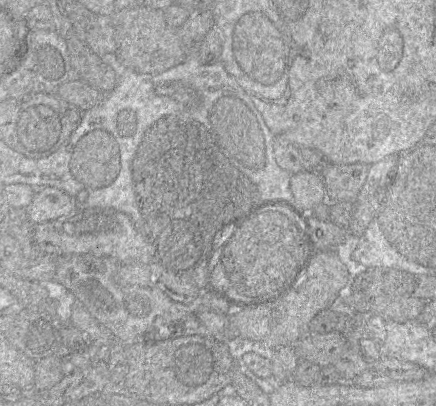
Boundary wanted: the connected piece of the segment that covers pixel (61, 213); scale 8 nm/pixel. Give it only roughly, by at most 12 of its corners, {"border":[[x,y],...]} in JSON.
{"border":[[54,187],[37,188],[25,208],[38,224],[71,215],[76,199]]}

